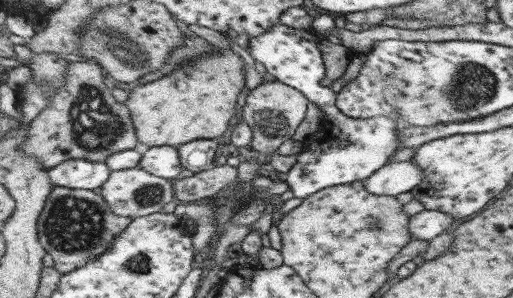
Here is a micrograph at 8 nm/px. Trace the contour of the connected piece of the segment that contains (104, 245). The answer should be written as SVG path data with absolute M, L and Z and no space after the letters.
M56 186L40 216L40 241L52 256L56 269L67 274L111 250L117 236L121 236L133 220L113 212L105 197L93 190Z

